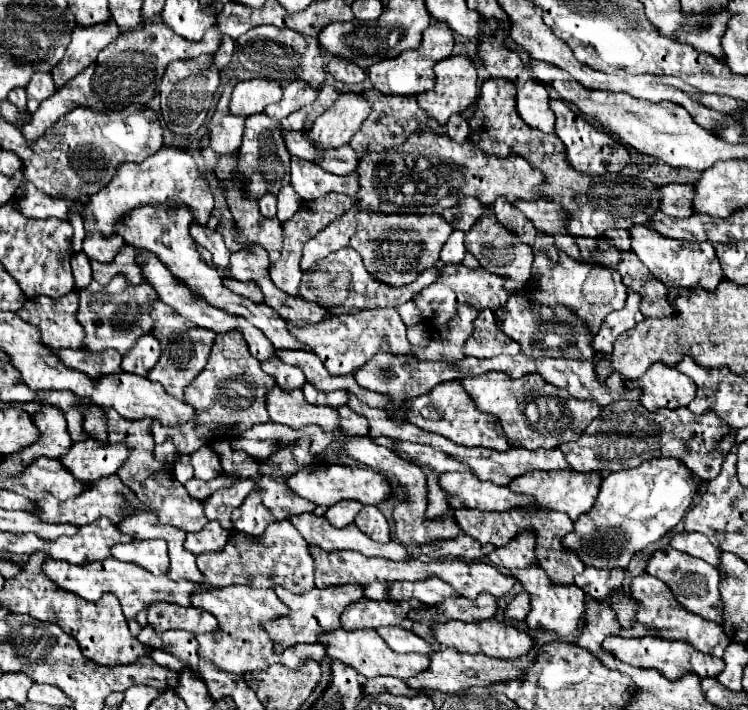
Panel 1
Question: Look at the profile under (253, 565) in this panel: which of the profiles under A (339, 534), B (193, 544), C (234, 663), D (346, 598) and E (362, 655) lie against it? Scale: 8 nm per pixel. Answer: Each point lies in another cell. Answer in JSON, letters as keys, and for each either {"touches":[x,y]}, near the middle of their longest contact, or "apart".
{"A":{"touches":[298,532]},"B":{"touches":[215,551]},"C":{"touches":[238,584]},"D":{"touches":[292,591]},"E":"apart"}

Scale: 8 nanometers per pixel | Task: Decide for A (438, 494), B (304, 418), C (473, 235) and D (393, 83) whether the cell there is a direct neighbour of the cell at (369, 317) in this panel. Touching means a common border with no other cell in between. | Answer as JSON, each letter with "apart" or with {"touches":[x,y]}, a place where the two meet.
{"A":"apart","B":"apart","C":"apart","D":"apart"}

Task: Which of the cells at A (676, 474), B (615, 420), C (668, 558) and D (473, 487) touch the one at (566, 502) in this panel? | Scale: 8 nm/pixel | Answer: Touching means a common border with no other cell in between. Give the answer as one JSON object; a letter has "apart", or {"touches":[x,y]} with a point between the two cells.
{"A":{"touches":[595,499]},"B":{"touches":[586,472]},"C":"apart","D":{"touches":[522,493]}}

